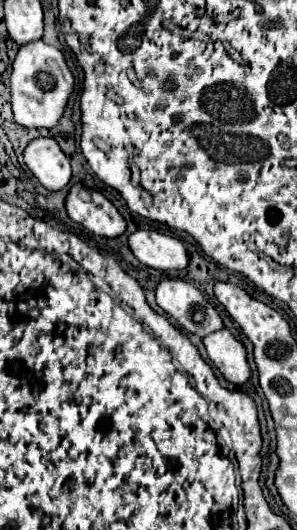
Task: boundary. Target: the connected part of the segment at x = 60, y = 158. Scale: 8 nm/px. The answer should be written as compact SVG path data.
M38 137L30 141L24 151L24 161L26 167L48 191L60 191L72 177L68 157L50 137Z

